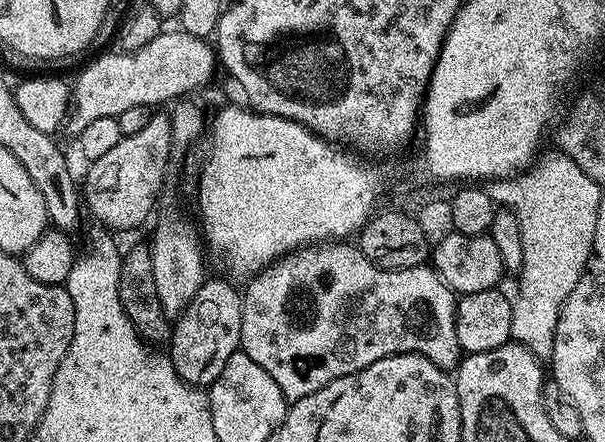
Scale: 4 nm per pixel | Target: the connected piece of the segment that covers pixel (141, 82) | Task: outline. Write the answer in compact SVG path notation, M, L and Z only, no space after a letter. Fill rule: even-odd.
M179 29L161 30L150 45L137 51L113 50L113 55L100 55L76 79L70 91L70 110L66 116L66 131L79 137L86 125L101 117L116 117L134 105L159 108L159 103L171 104L187 91L204 87L218 71L216 48L208 39L199 39Z

